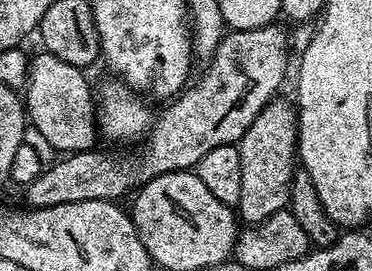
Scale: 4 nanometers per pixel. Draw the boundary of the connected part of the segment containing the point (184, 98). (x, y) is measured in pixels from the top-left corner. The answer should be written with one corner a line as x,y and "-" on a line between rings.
280,23
266,27
258,27
250,31
228,31
218,43
216,52
207,60
208,67
196,86
185,88
164,110
159,110
153,120
151,129
143,142
144,154
136,161
136,169
132,169
132,161
124,153
96,153
95,148
85,153
69,153
61,156
55,163
49,164
33,182
23,190
29,206
34,209
45,209
62,203
82,203
83,201
116,201
131,194
141,183
154,179
163,173
178,173
195,170
198,159
214,151
214,147
236,145
246,135
250,123
277,96
280,84
288,73
288,53
290,54
290,33

